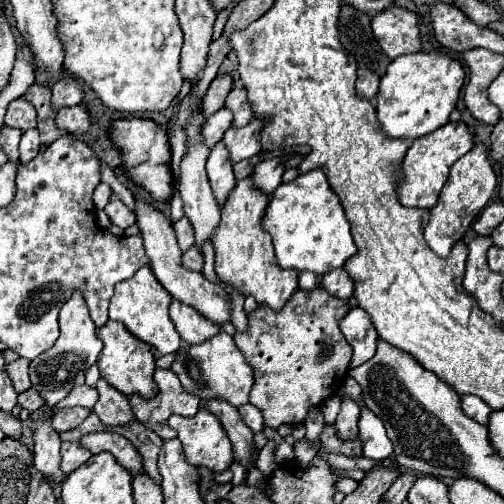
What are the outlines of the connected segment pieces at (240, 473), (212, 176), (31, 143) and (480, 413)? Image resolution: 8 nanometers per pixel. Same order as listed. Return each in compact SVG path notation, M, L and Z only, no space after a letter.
M234 461L230 466L230 469L233 473L232 483L234 485L240 485L245 483L248 477L248 471L237 461Z
M219 141L217 147L211 147L209 159L207 159L207 175L211 181L211 189L215 193L215 199L219 201L219 205L223 205L229 191L237 183L233 175L233 163L229 159L229 151L223 145L223 141Z
M29 129L23 133L21 137L21 145L19 145L19 153L21 153L21 161L29 163L37 153L39 153L39 131L37 129Z
M463 395L461 405L463 405L465 415L469 415L471 419L475 419L481 425L487 425L489 415L491 415L491 407L487 407L487 403L483 403L483 399L479 399L475 395Z

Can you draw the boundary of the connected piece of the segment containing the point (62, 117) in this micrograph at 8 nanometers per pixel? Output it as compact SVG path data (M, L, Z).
M75 105L75 107L63 107L61 111L57 111L55 117L55 125L71 135L83 135L89 131L89 113L83 105Z

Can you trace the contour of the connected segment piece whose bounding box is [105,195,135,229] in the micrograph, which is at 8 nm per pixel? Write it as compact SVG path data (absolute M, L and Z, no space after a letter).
M117 195L111 197L109 205L105 207L105 213L107 213L107 217L111 219L113 225L119 225L119 227L123 227L123 229L127 229L129 225L135 223L135 215L123 205L123 201L121 201Z

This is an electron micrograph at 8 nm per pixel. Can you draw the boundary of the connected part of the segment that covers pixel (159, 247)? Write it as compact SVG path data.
M137 197L137 211L135 213L137 213L137 225L139 225L141 233L143 233L145 251L147 251L147 255L151 259L151 269L153 269L155 277L159 279L159 283L173 295L173 299L195 307L209 321L219 323L219 325L229 321L229 317L231 317L231 311L229 311L231 301L229 301L227 291L221 285L207 281L203 273L193 273L193 271L187 271L183 267L181 249L177 245L177 237L175 237L175 231L173 231L173 225L169 223L169 219L165 219L161 211L149 207L139 197Z

